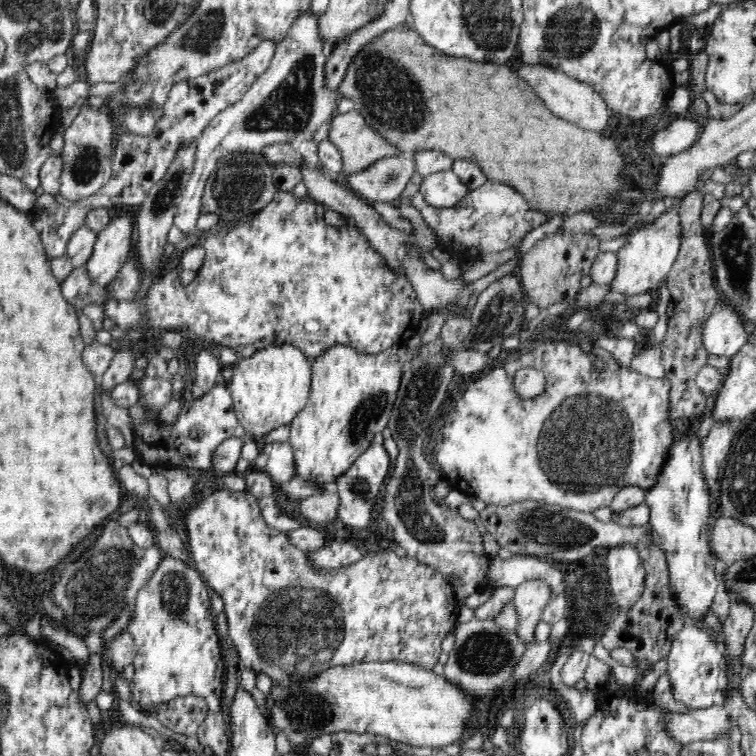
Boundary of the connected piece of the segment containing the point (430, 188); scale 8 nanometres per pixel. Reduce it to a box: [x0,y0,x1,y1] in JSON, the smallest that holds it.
[419,171,469,208]

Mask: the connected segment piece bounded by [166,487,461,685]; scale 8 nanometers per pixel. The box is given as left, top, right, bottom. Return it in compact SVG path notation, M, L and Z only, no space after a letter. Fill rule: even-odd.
M219 488L216 492L204 495L196 504L190 504L189 500L181 503L172 503L167 507L167 515L172 525L177 528L188 549L192 567L195 568L205 580L210 591L217 592L224 602L224 612L227 617L228 634L234 643L238 655L244 666L258 673L264 673L277 684L288 685L291 681L302 681L303 678L314 677L323 669L331 665L347 665L358 661L398 661L410 663L432 671L441 655L441 644L444 636L452 632L457 624L456 618L460 604L455 599L452 585L443 579L443 576L431 566L422 564L416 559L398 557L394 552L378 552L378 554L366 554L364 558L358 558L354 564L336 568L334 570L321 570L309 564L307 553L294 545L289 539L288 533L268 527L268 523L262 517L258 499L248 491L232 491L228 488Z

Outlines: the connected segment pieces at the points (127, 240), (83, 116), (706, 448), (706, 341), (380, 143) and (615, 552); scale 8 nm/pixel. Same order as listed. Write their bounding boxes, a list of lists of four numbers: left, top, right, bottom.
[[85,209,132,288],[59,107,114,201],[702,423,735,484],[701,306,747,357],[328,108,404,176],[606,543,645,610]]

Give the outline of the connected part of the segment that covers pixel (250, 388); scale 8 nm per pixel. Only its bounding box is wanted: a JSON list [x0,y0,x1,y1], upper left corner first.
[227,344,311,453]

